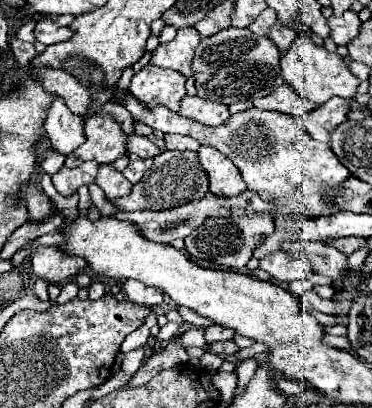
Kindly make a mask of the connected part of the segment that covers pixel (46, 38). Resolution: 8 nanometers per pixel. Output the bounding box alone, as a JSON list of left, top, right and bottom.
[35,20,71,46]

